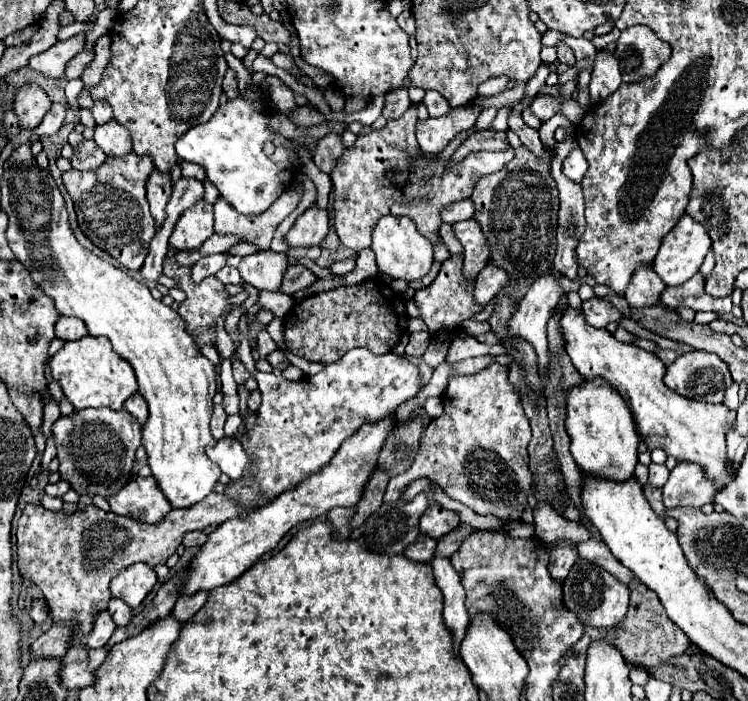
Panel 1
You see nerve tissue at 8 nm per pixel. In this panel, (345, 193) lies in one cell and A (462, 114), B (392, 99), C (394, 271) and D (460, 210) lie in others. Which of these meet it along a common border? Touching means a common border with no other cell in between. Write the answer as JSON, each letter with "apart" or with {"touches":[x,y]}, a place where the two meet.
{"A":{"touches":[417,142]},"B":{"touches":[401,114]},"C":{"touches":[399,216]},"D":{"touches":[449,204]}}

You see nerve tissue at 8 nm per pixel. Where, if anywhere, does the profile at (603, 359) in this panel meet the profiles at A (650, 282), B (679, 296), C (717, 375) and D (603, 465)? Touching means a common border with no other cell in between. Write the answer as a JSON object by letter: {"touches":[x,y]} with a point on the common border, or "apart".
{"A":"apart","B":"apart","C":{"touches":[685,396]},"D":{"touches":[621,399]}}

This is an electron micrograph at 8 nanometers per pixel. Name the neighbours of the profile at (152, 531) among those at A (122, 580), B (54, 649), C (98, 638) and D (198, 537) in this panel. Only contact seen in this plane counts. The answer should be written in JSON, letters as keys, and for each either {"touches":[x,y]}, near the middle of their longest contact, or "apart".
{"A":{"touches":[125,568]},"B":{"touches":[70,624]},"C":{"touches":[93,624]},"D":{"touches":[190,531]}}

